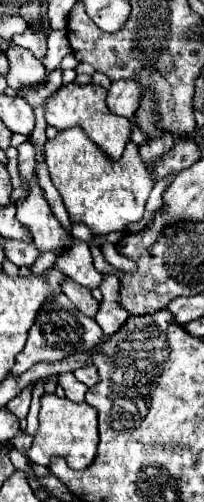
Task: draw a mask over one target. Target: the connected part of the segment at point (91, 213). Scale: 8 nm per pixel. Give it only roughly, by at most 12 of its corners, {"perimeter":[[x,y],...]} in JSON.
{"perimeter":[[82,128],[46,142],[70,220],[140,222],[154,186],[138,146],[106,160]]}

